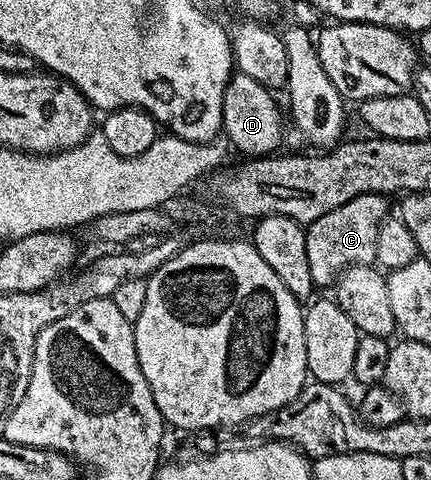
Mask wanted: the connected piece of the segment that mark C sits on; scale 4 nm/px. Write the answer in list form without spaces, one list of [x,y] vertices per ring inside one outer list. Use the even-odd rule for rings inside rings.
[[[359,195],[307,224],[306,257],[310,261],[310,277],[317,288],[331,288],[349,267],[376,263],[379,227],[390,215],[388,203],[383,195]]]

